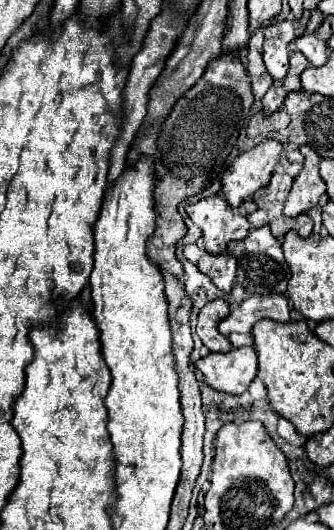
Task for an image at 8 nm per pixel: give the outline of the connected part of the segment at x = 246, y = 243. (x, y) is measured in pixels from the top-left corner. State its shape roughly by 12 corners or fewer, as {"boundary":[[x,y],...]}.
{"boundary":[[270,227],[250,229],[228,253],[236,281],[258,295],[286,295],[290,269]]}

